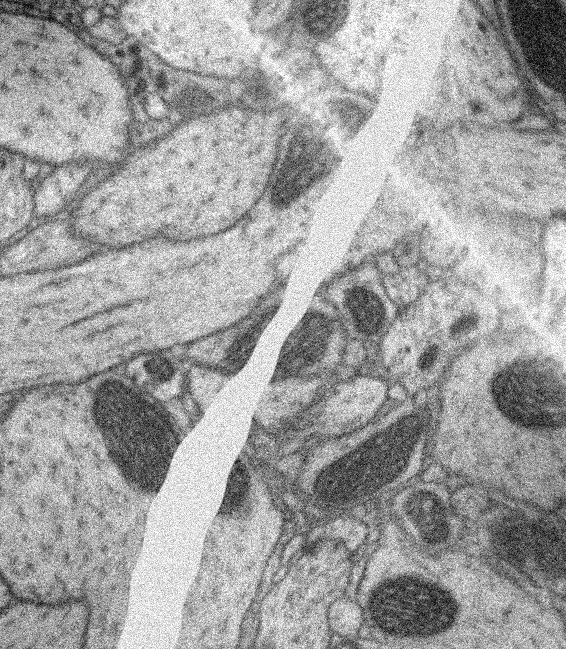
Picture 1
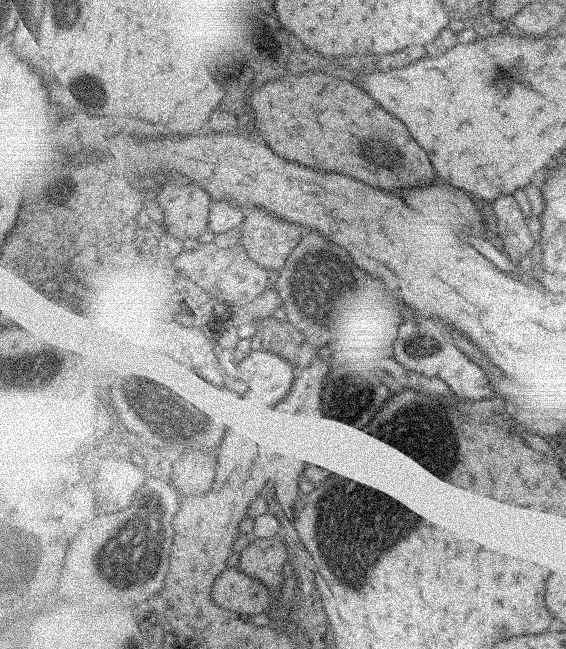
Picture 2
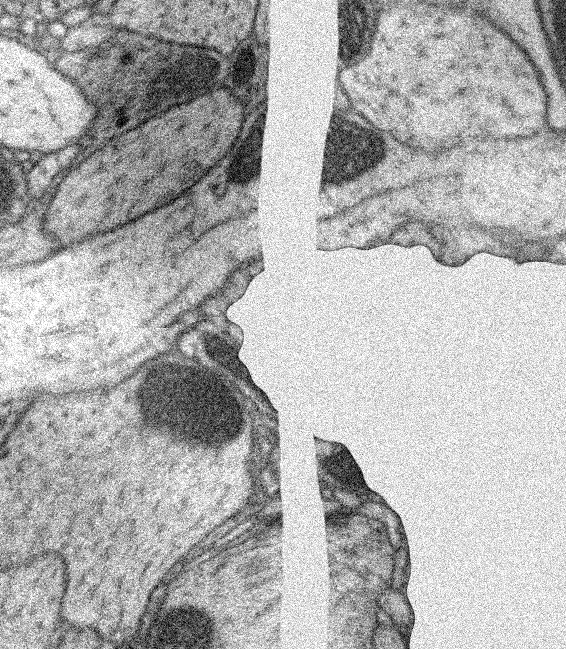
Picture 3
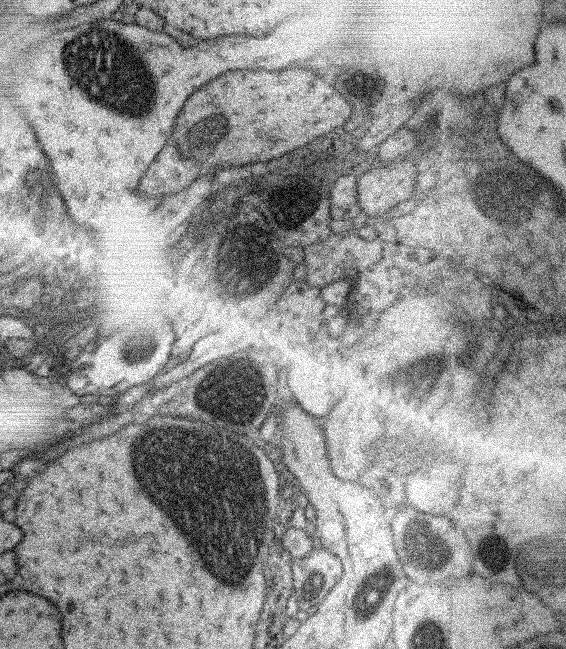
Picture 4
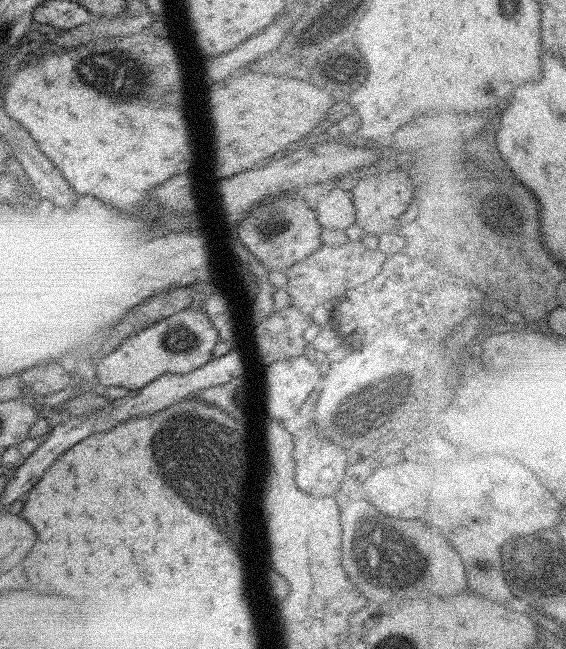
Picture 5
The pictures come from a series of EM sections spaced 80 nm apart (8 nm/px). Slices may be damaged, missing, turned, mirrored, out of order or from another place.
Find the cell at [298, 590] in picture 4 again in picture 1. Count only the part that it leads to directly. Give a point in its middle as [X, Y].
[341, 616]

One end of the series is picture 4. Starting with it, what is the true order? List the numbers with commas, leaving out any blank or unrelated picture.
4, 5, 2, 1, 3

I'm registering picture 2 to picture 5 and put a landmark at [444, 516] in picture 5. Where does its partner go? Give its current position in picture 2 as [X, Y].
[81, 514]

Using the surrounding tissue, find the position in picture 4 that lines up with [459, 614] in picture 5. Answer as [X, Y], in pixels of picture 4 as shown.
[472, 600]

